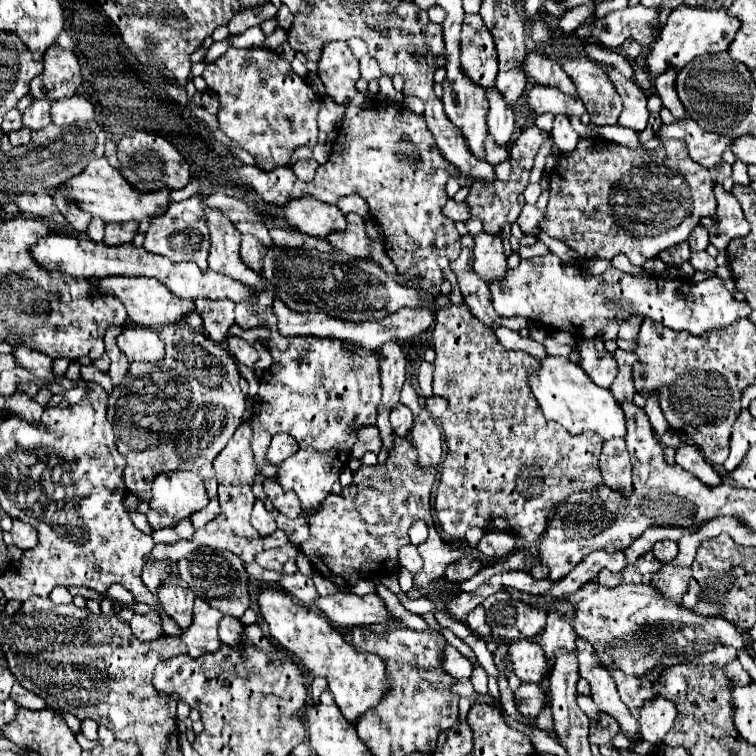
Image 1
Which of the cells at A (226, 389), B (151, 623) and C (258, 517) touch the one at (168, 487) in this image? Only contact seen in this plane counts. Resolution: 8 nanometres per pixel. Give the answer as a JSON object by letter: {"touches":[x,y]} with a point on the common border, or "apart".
{"A":{"touches":[173,470]},"B":"apart","C":"apart"}

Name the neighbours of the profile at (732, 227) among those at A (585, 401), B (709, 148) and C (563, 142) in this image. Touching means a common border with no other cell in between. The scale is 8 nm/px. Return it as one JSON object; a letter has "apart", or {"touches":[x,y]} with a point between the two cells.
{"A":"apart","B":"apart","C":"apart"}

